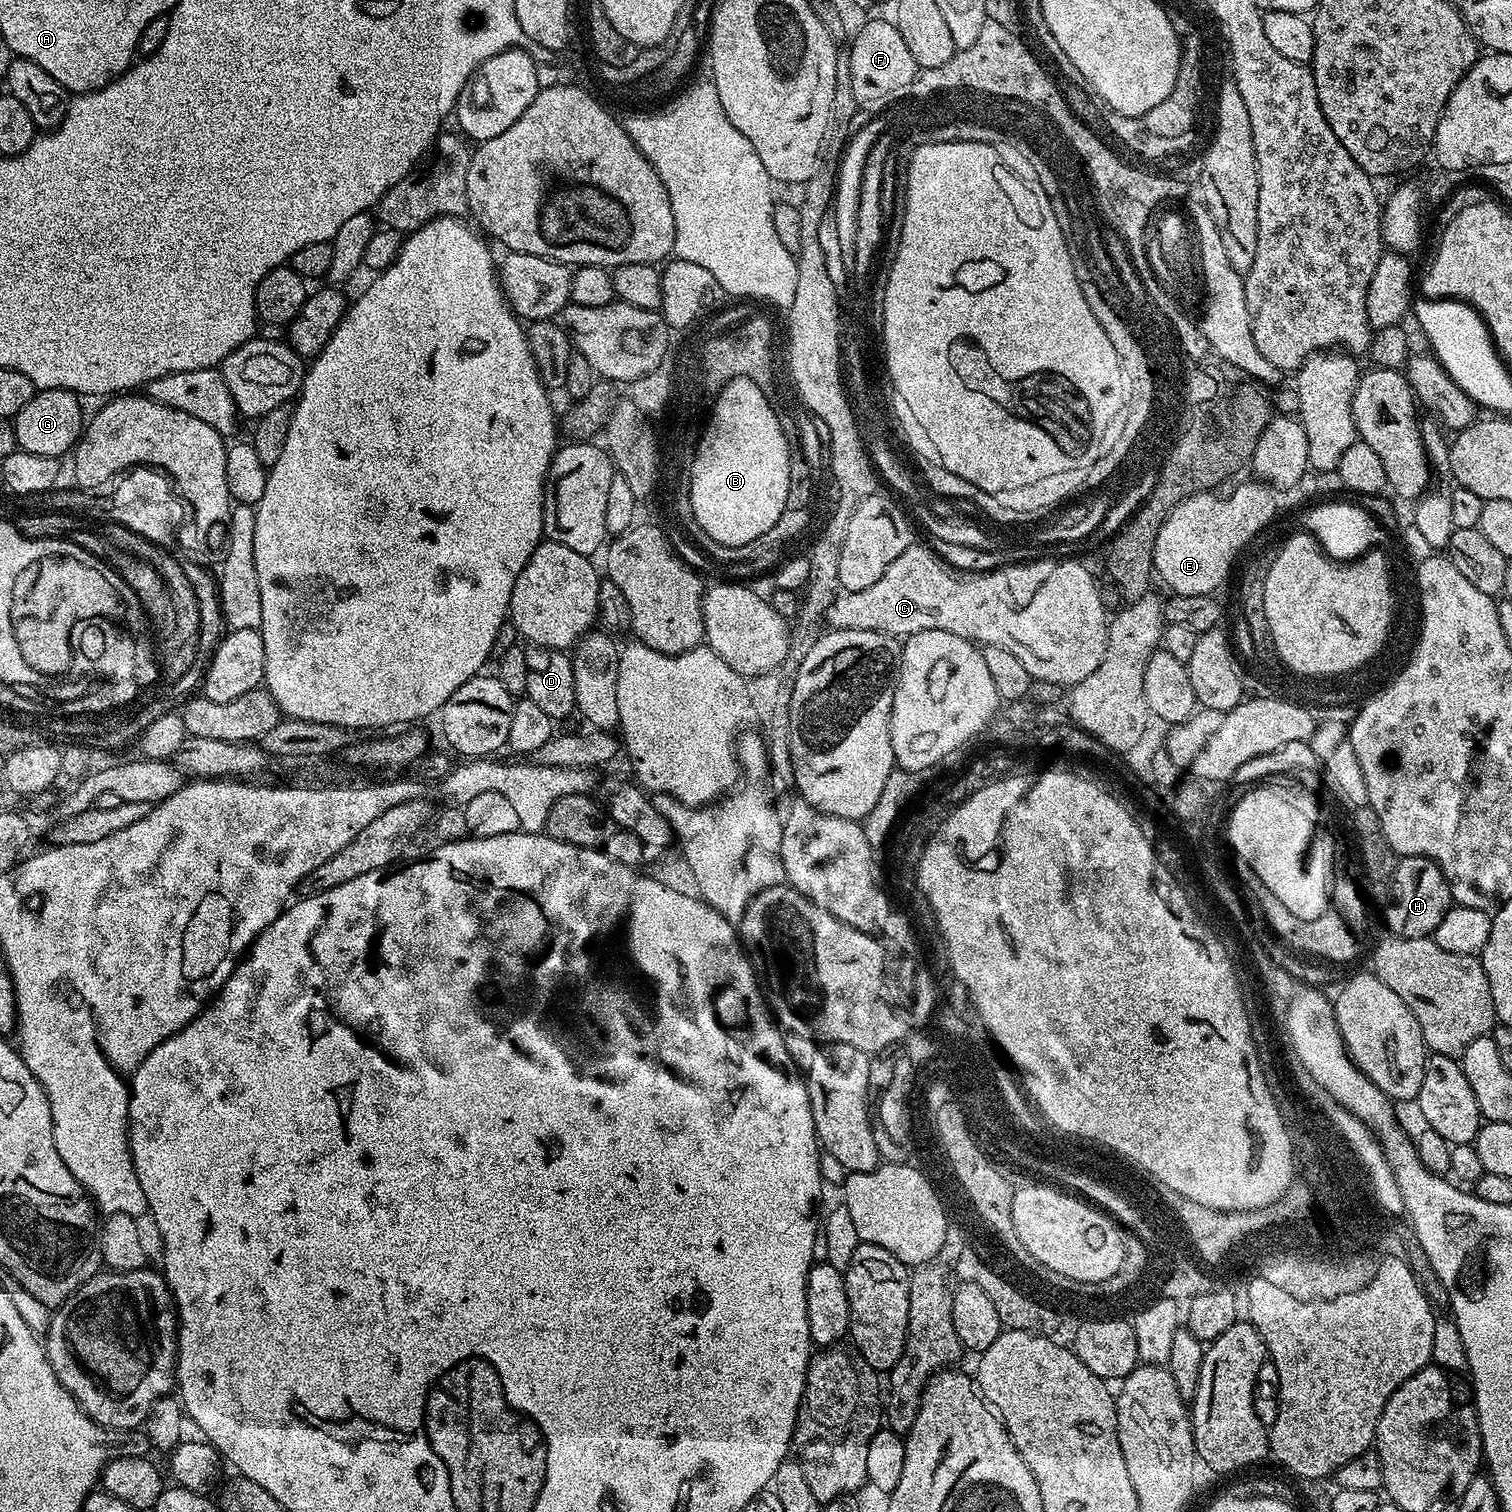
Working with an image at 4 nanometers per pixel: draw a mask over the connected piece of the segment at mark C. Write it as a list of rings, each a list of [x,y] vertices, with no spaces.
[[[920,542],[913,543],[911,548],[898,554],[890,566],[886,566],[886,574],[874,582],[874,586],[866,586],[866,590],[854,590],[853,592],[841,591],[836,597],[836,601],[830,606],[826,615],[826,624],[829,629],[835,630],[874,630],[887,636],[897,638],[907,638],[918,634],[922,630],[946,630],[946,634],[958,634],[958,638],[971,640],[977,646],[989,644],[990,646],[1002,646],[1002,650],[1010,650],[1010,654],[1015,654],[1026,670],[1030,670],[1033,680],[1050,682],[1061,686],[1071,686],[1082,682],[1089,674],[1094,674],[1098,670],[1098,662],[1102,662],[1102,654],[1106,654],[1108,645],[1108,621],[1109,613],[1104,613],[1104,600],[1100,597],[1100,592],[1096,589],[1096,580],[1079,564],[1076,558],[1039,558],[1028,563],[1008,564],[1004,567],[994,566],[989,572],[971,572],[968,568],[959,568],[956,564],[951,564],[948,560],[943,560],[932,548],[923,548]]]

